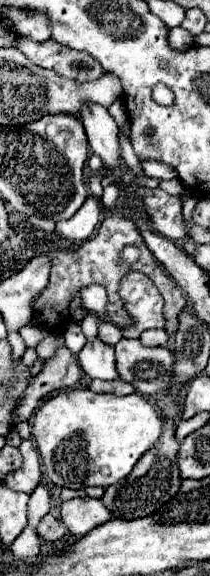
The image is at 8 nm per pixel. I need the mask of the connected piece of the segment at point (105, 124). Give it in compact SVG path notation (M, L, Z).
M83 106L81 108L81 122L85 126L91 150L101 156L103 166L111 172L119 170L121 150L119 150L119 126L113 116L103 106Z

